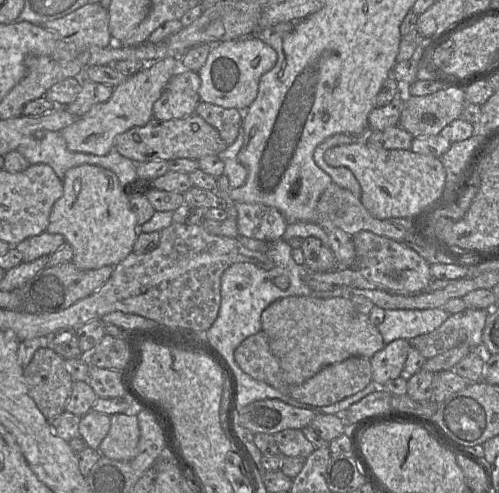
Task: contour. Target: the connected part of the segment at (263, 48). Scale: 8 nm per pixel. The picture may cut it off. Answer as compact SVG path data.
M261 32L254 36L211 46L205 65L198 71L201 79L199 89L201 102L218 105L223 108L234 108L240 111L246 111L251 106L257 97L261 77L271 70L277 62L276 51L259 37L259 33Z

